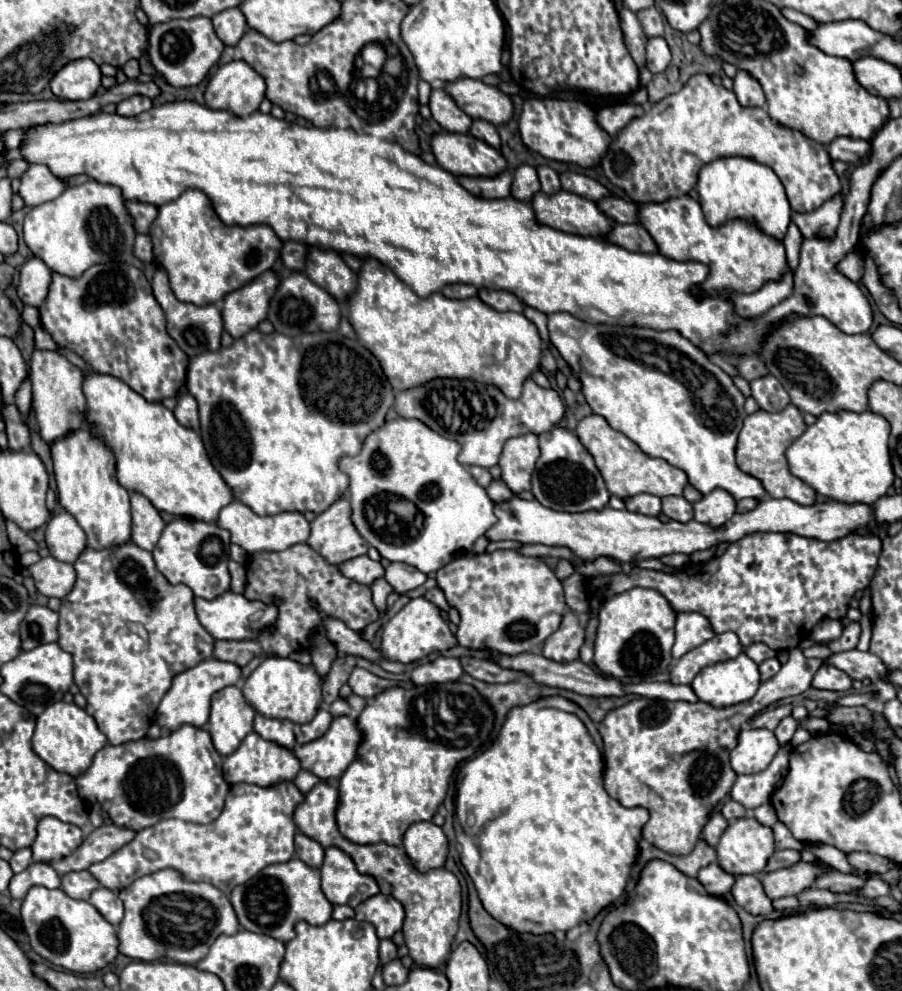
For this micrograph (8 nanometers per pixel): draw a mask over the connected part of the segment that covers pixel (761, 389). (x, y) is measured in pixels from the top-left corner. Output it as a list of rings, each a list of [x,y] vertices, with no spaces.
[[[771,374],[755,378],[749,384],[751,384],[751,396],[757,400],[761,410],[779,412],[779,410],[783,410],[791,402],[787,392],[785,392],[785,388]]]

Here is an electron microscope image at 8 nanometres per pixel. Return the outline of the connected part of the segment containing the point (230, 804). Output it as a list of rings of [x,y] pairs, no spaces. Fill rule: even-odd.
[[[279,782],[269,788],[235,784],[229,788],[221,816],[211,824],[161,820],[155,826],[139,830],[129,844],[113,852],[107,860],[93,864],[89,872],[101,886],[119,892],[139,876],[173,868],[187,882],[207,882],[229,896],[235,886],[245,884],[265,866],[293,858],[293,836],[297,830],[293,812],[299,800],[303,800],[303,794],[293,782]]]

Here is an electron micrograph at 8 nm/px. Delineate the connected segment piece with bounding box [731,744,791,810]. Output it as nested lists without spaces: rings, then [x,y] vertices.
[[[791,744],[781,746],[773,762],[763,772],[737,776],[731,788],[731,798],[743,804],[747,810],[753,810],[769,802],[771,792],[775,792],[775,788],[779,788],[779,784],[783,782],[785,768],[789,766],[789,752],[791,752]]]

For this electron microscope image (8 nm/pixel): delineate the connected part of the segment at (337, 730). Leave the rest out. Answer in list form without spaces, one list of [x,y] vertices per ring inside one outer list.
[[[335,718],[331,728],[317,740],[295,748],[295,756],[301,768],[313,772],[321,780],[337,780],[351,760],[355,760],[355,748],[363,734],[355,728],[355,718]]]

